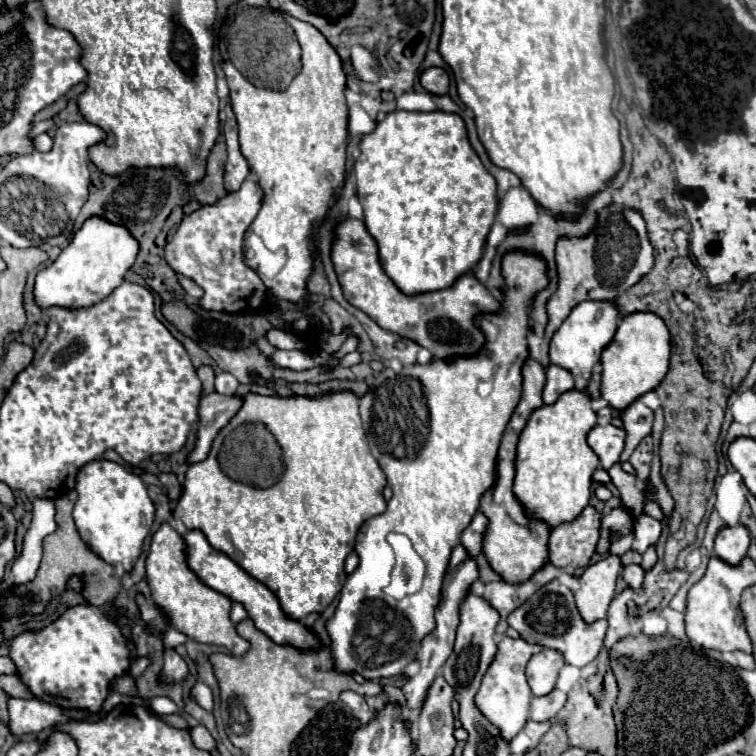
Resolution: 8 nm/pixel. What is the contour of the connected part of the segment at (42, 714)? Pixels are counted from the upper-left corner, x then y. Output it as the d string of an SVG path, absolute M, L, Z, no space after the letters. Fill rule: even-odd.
M10 698L8 710L10 710L8 726L10 726L10 732L16 736L36 734L48 726L56 726L58 722L70 720L68 716L62 714L58 706L46 704L38 698L30 698L30 700Z

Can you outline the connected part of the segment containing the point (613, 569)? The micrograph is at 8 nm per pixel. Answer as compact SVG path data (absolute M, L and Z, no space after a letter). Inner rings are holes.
M610 554L608 558L592 564L580 576L580 588L574 592L576 608L586 624L592 624L608 616L608 606L614 598L614 584L622 570L618 556Z

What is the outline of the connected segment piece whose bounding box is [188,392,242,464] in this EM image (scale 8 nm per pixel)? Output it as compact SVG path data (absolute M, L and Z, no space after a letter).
M208 394L200 400L200 424L198 424L198 438L196 448L188 456L188 462L200 462L208 456L212 440L216 434L236 416L242 406L242 396L222 396L222 394Z

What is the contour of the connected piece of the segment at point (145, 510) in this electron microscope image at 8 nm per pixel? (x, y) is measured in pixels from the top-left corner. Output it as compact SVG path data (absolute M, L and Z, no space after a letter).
M98 460L86 464L76 480L78 500L74 506L74 522L82 542L112 566L122 566L126 572L132 570L134 562L142 552L142 544L154 524L154 504L148 498L146 486L140 476L124 470L122 466Z

